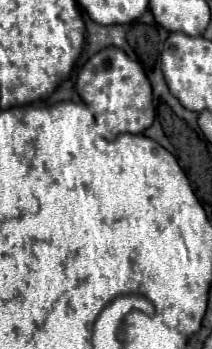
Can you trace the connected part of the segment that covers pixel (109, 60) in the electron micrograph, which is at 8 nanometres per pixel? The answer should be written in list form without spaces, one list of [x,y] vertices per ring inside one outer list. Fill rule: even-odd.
[[[104,48],[92,56],[78,74],[76,92],[88,108],[92,108],[94,118],[104,124],[110,134],[142,134],[156,114],[152,100],[152,86],[136,60],[130,60],[118,48]]]

